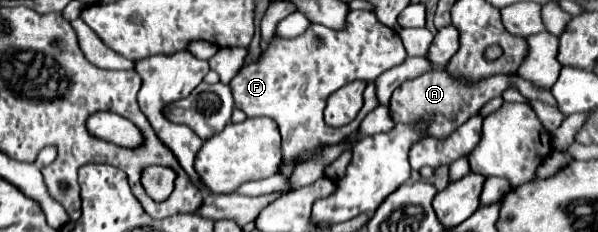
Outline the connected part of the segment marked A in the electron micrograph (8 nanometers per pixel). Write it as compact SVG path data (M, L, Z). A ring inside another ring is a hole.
M429 72L423 74L421 78L409 80L405 84L401 84L397 88L397 92L393 92L391 98L391 116L395 122L401 124L413 124L413 122L421 122L421 120L429 120L429 136L433 138L447 138L451 132L455 132L455 128L459 128L467 118L475 116L491 98L501 96L505 90L515 88L519 90L525 98L531 100L539 100L543 104L549 104L553 108L557 108L557 102L551 94L551 90L547 88L537 88L533 82L521 78L521 76L491 76L487 80L481 80L479 84L465 84L459 82L455 78L451 78L447 72Z

